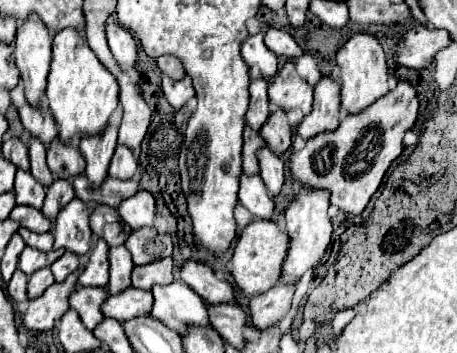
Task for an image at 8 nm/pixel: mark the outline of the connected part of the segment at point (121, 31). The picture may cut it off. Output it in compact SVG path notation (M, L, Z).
M109 16L107 24L105 24L105 34L107 34L107 42L109 42L109 48L111 48L117 64L125 72L133 70L137 64L137 42L131 36L131 32L127 28L123 28L119 22L115 22L113 16Z

